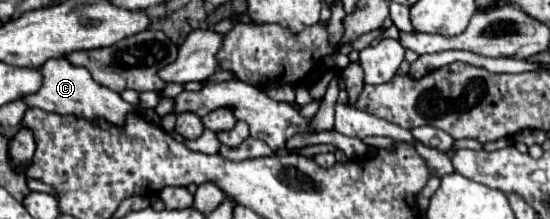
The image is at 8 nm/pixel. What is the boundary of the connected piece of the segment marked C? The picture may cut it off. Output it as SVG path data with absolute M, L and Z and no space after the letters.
M51 58L51 62L45 62L45 66L41 68L41 74L43 74L43 90L39 90L39 94L33 94L31 98L23 98L23 102L29 108L41 108L45 112L55 112L55 114L71 114L77 118L85 118L91 124L107 122L117 128L123 128L127 116L137 112L117 92L99 86L91 78L91 74L87 74L87 70L71 66L65 58Z

